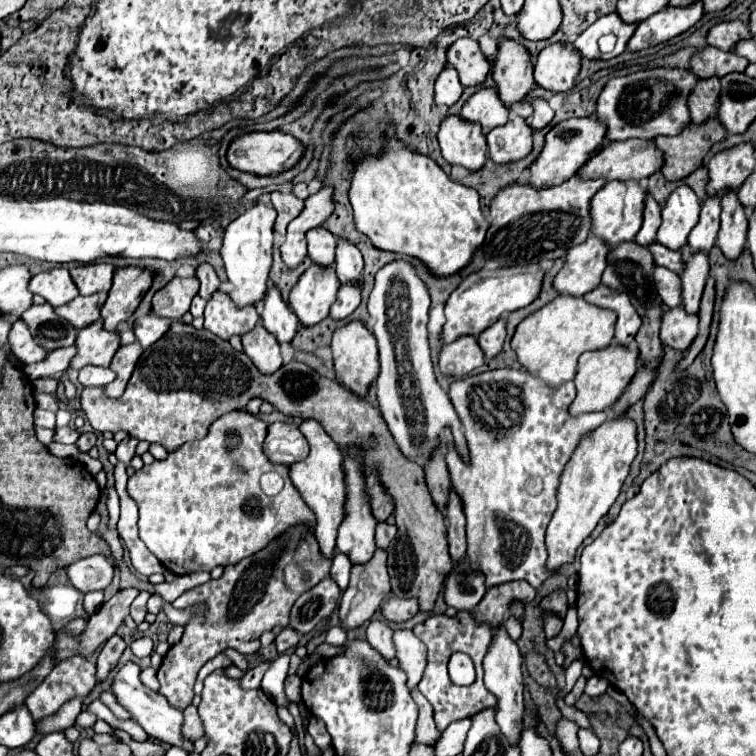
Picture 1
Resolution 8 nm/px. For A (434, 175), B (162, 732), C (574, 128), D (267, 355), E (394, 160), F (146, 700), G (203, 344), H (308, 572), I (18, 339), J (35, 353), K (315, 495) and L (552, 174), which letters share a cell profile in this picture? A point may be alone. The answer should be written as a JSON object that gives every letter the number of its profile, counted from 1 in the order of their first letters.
{"A":1,"B":2,"C":3,"D":4,"E":1,"F":2,"G":5,"H":6,"I":7,"J":7,"K":8,"L":3}

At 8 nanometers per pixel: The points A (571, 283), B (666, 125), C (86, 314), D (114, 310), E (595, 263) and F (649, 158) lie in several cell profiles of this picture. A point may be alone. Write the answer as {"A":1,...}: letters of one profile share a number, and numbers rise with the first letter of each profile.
{"A":1,"B":2,"C":3,"D":4,"E":1,"F":5}

